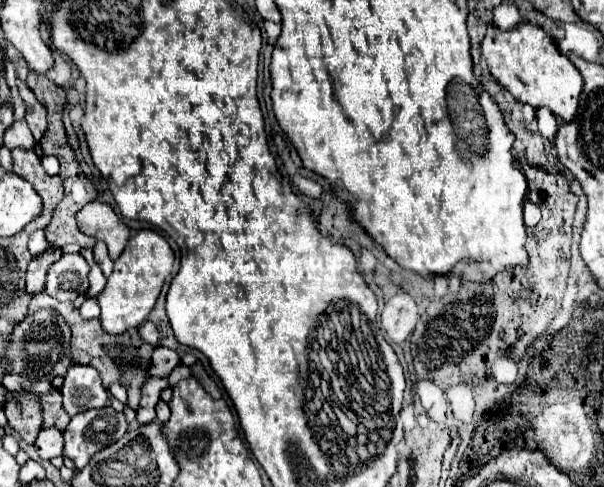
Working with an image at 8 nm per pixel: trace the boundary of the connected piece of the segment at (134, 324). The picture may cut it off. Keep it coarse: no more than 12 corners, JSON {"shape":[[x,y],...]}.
{"shape":[[140,230],[96,296],[108,334],[146,322],[174,266],[170,244]]}

